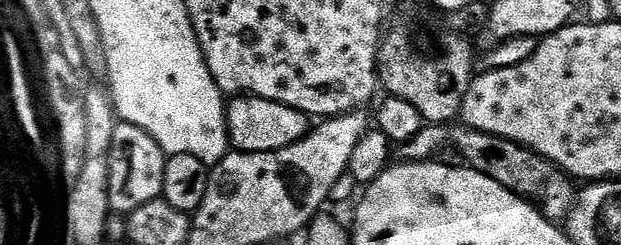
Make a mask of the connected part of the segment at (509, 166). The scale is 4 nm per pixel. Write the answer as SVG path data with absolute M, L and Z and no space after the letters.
M424 125L416 136L398 148L397 155L400 160L408 163L426 163L434 160L435 155L446 143L452 143L459 150L464 164L472 171L488 175L505 189L519 195L526 203L536 207L545 218L552 221L566 220L567 216L575 210L577 200L577 183L567 172L556 167L536 151L528 147L517 145L508 139L502 139L489 133L473 131L466 125Z

